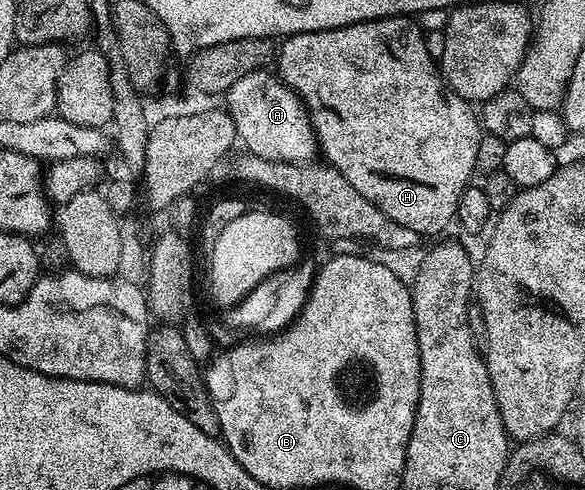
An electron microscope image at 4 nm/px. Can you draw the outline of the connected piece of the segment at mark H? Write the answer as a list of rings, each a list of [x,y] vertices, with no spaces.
[[[387,16],[381,20],[363,20],[357,24],[347,24],[344,28],[331,28],[321,32],[303,32],[297,36],[289,36],[278,48],[278,75],[289,88],[293,88],[296,95],[304,102],[308,109],[308,117],[312,129],[316,131],[316,143],[319,151],[324,152],[323,159],[329,165],[341,172],[346,181],[358,190],[362,197],[369,199],[383,214],[388,215],[394,222],[402,222],[402,226],[410,226],[421,238],[428,236],[439,237],[439,232],[456,219],[458,198],[462,198],[465,188],[469,187],[471,176],[476,172],[478,158],[478,142],[482,135],[481,121],[477,113],[472,113],[473,105],[462,99],[460,95],[449,88],[440,74],[434,52],[428,49],[424,41],[424,32],[415,24],[415,19],[406,16]]]

